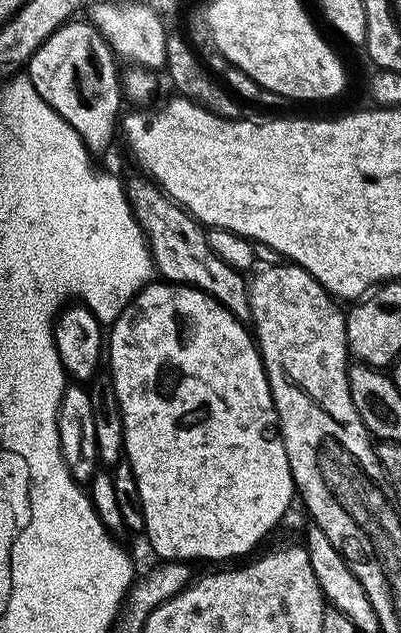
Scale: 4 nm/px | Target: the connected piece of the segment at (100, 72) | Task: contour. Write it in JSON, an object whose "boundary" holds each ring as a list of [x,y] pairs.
{"boundary":[[[70,19],[53,32],[35,51],[27,66],[27,76],[43,99],[83,139],[89,152],[105,153],[119,129],[123,102],[122,78],[117,75],[118,58],[104,35],[88,20]]]}

